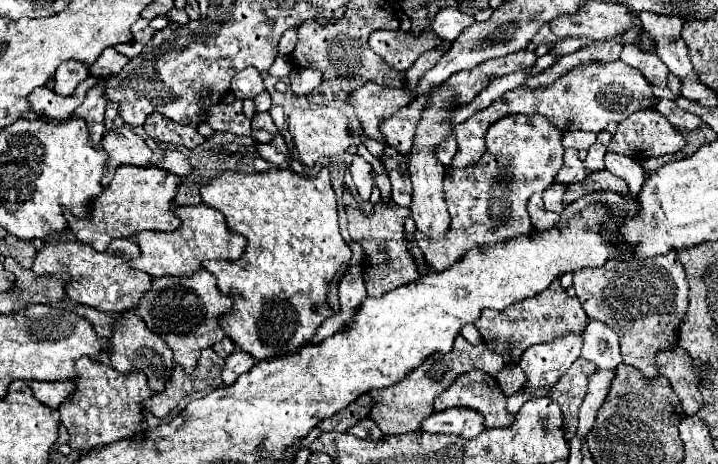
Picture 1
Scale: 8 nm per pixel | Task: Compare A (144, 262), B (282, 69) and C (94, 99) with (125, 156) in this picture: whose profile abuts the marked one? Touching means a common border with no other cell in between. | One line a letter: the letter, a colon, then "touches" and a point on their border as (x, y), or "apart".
A: apart
B: apart
C: touches (101, 139)

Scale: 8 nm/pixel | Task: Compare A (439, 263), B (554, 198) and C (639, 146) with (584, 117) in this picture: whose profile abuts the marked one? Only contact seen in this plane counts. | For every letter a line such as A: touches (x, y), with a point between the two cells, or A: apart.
A: touches (502, 118)
B: apart
C: touches (635, 111)

